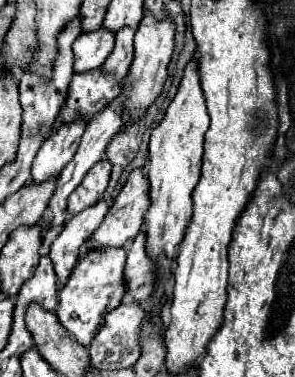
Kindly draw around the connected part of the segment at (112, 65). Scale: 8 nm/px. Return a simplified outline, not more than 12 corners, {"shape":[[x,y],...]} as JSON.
{"shape":[[116,33],[116,47],[102,65],[120,83],[134,61],[134,33]]}

